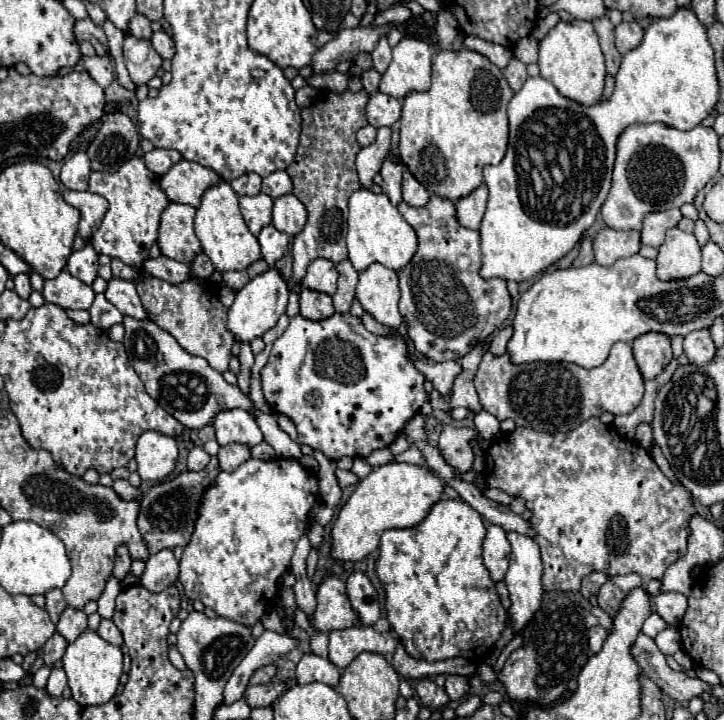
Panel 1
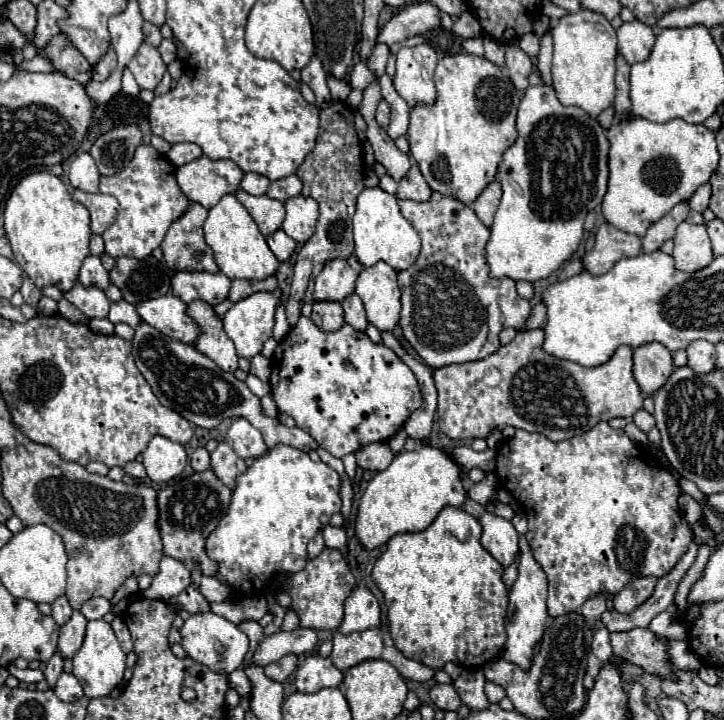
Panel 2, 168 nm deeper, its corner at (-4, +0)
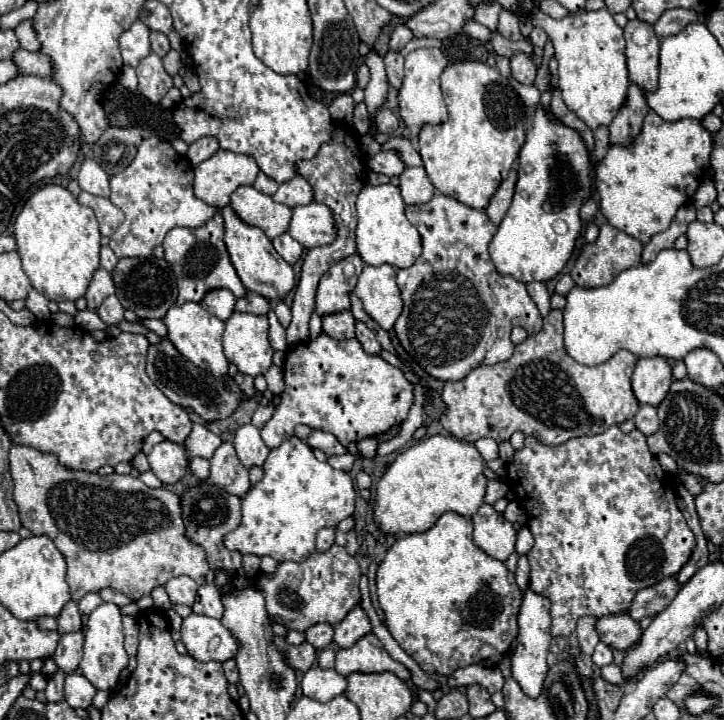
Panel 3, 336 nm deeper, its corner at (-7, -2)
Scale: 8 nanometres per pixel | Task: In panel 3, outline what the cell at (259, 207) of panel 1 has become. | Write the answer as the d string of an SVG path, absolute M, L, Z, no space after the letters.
M253 185L235 189L229 207L243 223L263 229L269 239L285 233L291 223L291 207L275 203L269 195L257 191Z

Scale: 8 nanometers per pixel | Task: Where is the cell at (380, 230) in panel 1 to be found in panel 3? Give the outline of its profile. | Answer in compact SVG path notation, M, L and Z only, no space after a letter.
M365 185L357 197L357 253L367 265L411 267L421 255L421 237L405 217L405 203L395 185Z

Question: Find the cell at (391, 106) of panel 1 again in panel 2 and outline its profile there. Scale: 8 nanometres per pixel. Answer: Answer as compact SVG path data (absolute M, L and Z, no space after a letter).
M384 99L378 103L378 109L376 109L376 121L378 121L378 125L380 125L382 129L386 129L388 123L390 123L390 105L388 105Z

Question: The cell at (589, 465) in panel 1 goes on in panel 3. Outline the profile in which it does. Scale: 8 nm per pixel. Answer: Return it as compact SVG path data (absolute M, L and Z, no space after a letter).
M617 425L609 427L605 433L599 435L591 435L591 437L577 437L577 439L569 439L569 443L561 443L557 447L547 447L541 445L539 441L535 441L533 437L525 439L525 447L521 451L515 451L513 463L507 465L507 475L505 475L505 483L507 487L513 491L515 489L515 497L519 501L519 505L525 509L525 513L529 515L529 529L535 537L535 545L533 549L527 553L529 565L531 565L531 575L529 575L529 589L537 595L543 595L551 601L551 635L559 635L559 637L569 637L575 631L577 619L583 615L593 615L593 617L603 617L603 615L615 615L615 613L627 613L631 607L631 601L635 597L635 593L639 589L651 587L655 583L659 583L665 577L677 575L681 571L681 567L689 561L691 551L695 549L695 537L691 533L691 529L687 527L679 507L677 507L677 495L675 495L675 485L671 483L669 475L663 473L657 457L649 451L647 447L647 437L641 431L631 431L631 433L621 433L621 429Z

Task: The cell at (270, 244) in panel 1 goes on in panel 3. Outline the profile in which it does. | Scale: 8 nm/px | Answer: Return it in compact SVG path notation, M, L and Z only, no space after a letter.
M283 233L281 237L277 237L275 241L273 241L273 247L275 247L275 251L287 261L287 263L295 263L295 261L299 261L299 257L303 255L303 247L301 247L301 243L297 243L289 233Z

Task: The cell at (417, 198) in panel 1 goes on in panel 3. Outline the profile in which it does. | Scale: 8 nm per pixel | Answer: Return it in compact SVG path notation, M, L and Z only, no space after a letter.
M409 167L401 173L399 179L401 179L399 189L405 205L421 205L435 195L435 187L423 167Z

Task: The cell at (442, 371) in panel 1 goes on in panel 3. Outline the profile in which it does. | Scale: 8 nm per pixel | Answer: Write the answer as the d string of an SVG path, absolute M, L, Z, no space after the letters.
M551 309L551 313L543 319L543 329L537 335L531 335L523 343L519 343L511 359L491 367L479 365L465 379L445 383L441 397L447 409L441 415L441 425L451 435L467 443L475 443L481 437L491 437L501 443L507 441L515 431L535 437L541 445L561 445L573 437L597 435L611 425L619 425L635 417L639 409L639 403L631 389L631 375L635 363L637 357L623 349L605 363L593 367L577 363L573 357L567 355L563 345L563 311Z

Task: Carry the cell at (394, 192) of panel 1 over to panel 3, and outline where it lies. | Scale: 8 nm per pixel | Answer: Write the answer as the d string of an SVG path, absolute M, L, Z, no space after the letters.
M371 51L365 59L367 67L371 69L371 81L369 85L365 87L365 103L367 103L367 109L369 111L377 111L385 97L387 97L387 77L385 77L385 65L383 65L383 59Z

